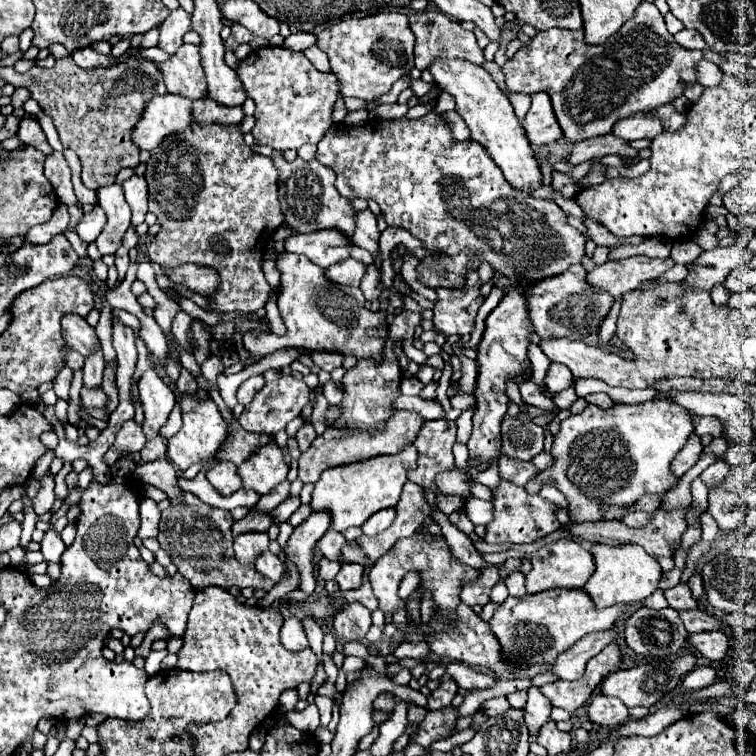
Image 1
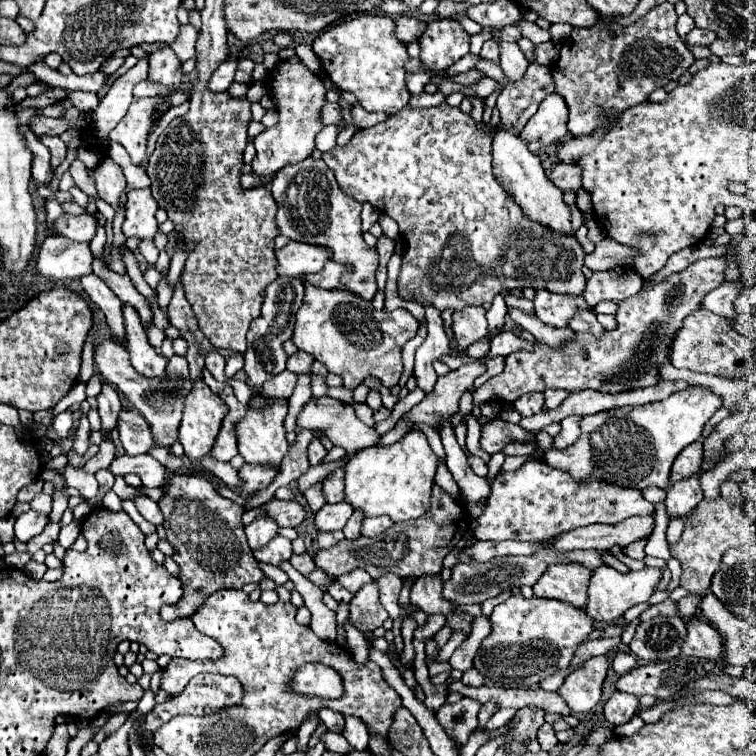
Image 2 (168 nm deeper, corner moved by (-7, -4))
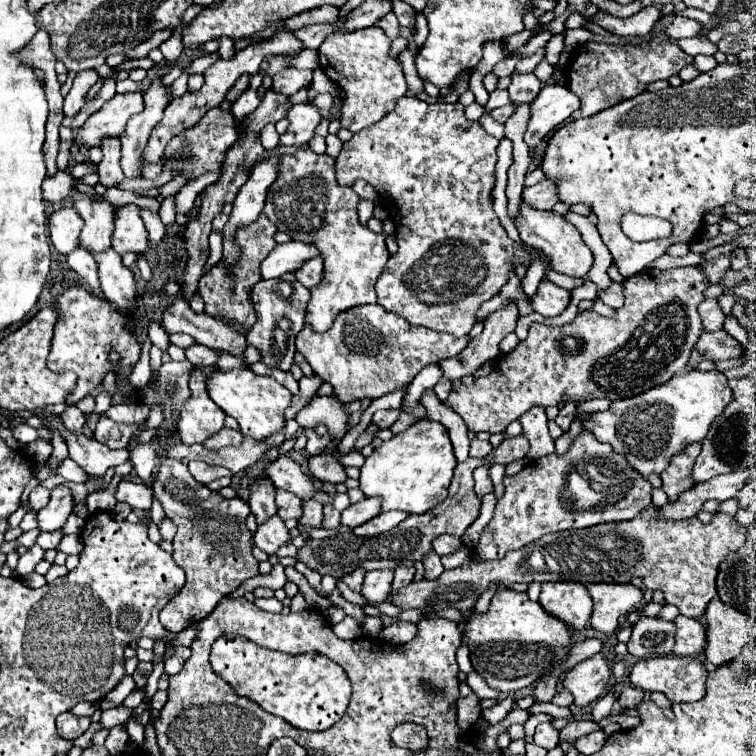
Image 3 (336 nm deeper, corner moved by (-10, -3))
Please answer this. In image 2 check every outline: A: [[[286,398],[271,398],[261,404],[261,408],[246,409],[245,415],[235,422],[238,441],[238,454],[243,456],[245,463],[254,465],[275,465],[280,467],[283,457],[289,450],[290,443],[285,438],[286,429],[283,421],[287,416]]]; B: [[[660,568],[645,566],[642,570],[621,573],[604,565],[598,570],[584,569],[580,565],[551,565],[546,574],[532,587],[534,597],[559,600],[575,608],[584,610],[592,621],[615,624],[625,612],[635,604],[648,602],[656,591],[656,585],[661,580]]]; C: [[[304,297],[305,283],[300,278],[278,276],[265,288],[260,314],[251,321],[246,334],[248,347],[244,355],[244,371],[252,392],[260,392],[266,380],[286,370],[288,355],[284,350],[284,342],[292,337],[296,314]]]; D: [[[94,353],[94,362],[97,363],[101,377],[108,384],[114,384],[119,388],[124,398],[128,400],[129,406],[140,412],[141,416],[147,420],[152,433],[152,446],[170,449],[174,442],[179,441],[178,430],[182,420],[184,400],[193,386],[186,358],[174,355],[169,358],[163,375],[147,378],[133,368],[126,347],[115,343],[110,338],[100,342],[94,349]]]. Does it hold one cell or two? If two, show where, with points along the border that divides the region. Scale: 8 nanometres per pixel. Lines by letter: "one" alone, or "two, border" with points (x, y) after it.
A: one
B: two, border (592, 571), (586, 591), (587, 603), (585, 609)
C: one
D: one

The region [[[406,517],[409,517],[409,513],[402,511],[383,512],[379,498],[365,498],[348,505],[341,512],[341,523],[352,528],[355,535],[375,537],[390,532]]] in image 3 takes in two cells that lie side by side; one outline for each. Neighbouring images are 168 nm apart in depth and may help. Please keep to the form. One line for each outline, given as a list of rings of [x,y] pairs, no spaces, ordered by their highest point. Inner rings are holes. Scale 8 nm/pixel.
[[[365,498],[359,503],[348,505],[341,512],[341,523],[346,527],[354,528],[370,519],[379,516],[383,512],[379,498]]]
[[[402,511],[382,512],[379,516],[370,519],[370,521],[352,528],[351,531],[360,537],[375,537],[382,533],[390,532],[406,517],[409,517],[409,513]]]

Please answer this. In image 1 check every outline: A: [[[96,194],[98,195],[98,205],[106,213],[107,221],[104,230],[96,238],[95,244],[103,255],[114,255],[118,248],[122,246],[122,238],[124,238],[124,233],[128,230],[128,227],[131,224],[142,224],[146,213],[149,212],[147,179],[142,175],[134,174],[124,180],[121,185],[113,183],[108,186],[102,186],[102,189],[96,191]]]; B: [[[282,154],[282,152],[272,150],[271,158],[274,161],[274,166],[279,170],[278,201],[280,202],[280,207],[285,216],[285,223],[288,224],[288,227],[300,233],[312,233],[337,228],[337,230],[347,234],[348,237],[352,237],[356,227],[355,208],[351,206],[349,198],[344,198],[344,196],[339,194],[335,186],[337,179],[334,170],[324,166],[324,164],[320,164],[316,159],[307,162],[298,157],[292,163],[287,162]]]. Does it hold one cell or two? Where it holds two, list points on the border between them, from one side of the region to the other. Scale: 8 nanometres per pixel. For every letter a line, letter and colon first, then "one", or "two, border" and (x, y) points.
A: two, border (121, 184), (122, 193), (130, 208), (131, 223)
B: one

